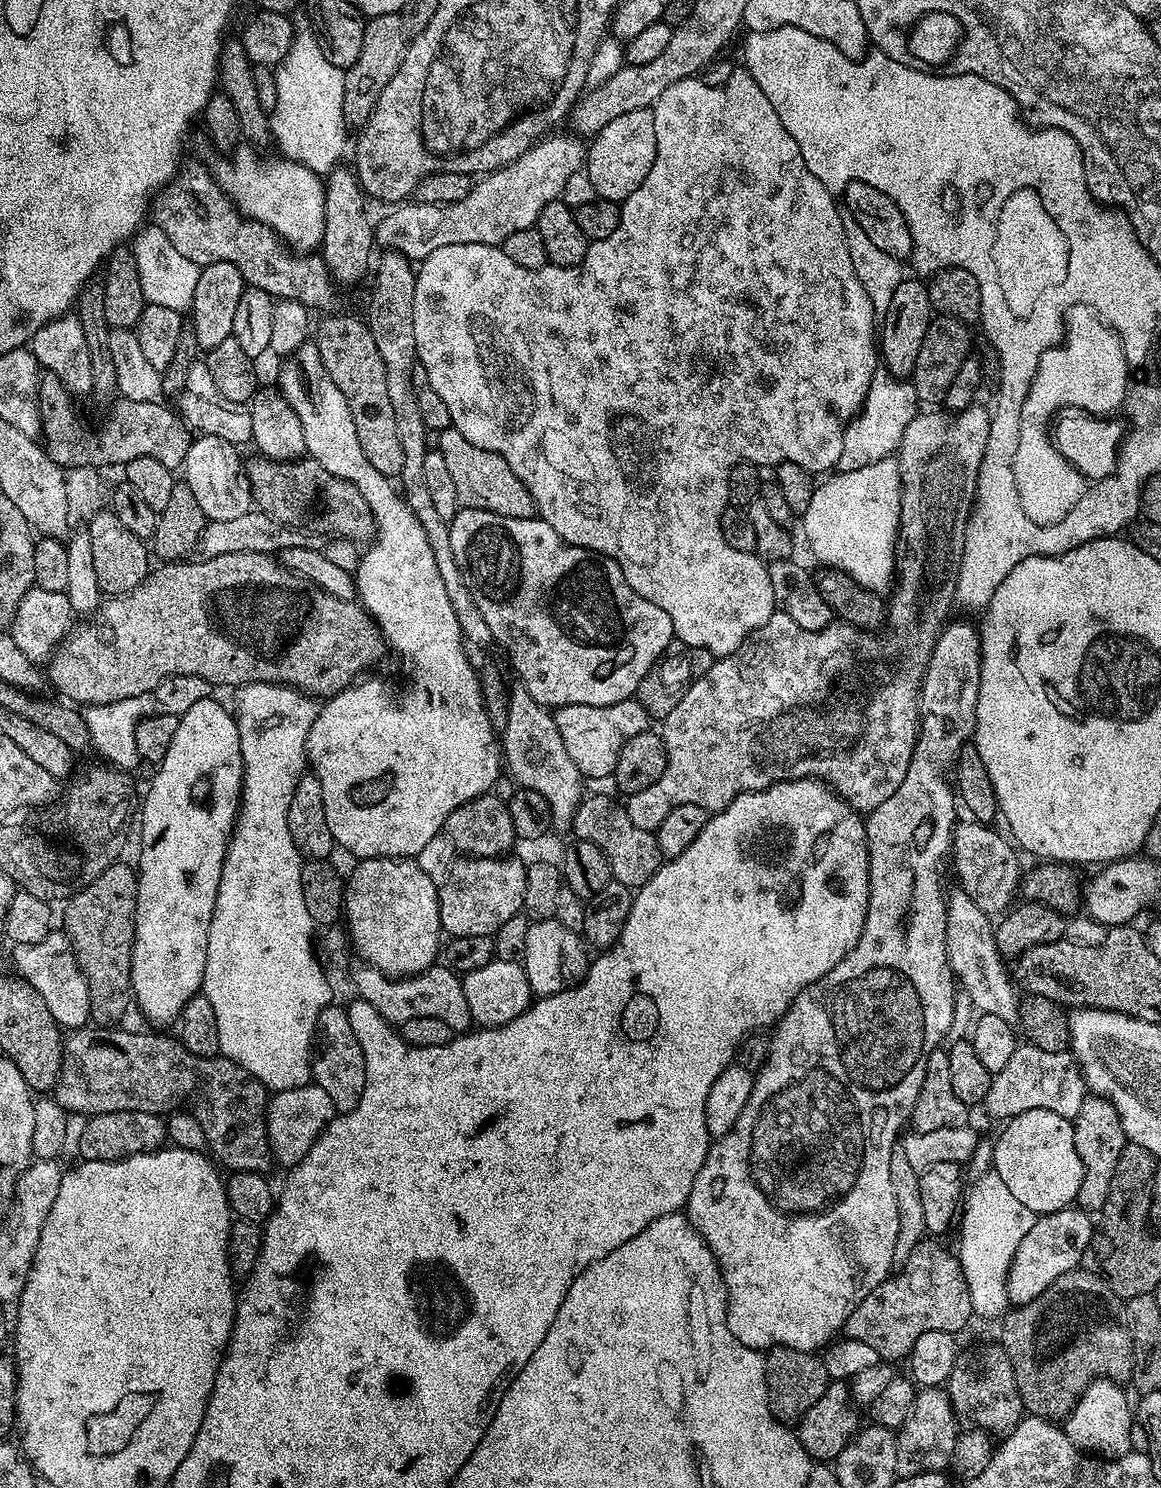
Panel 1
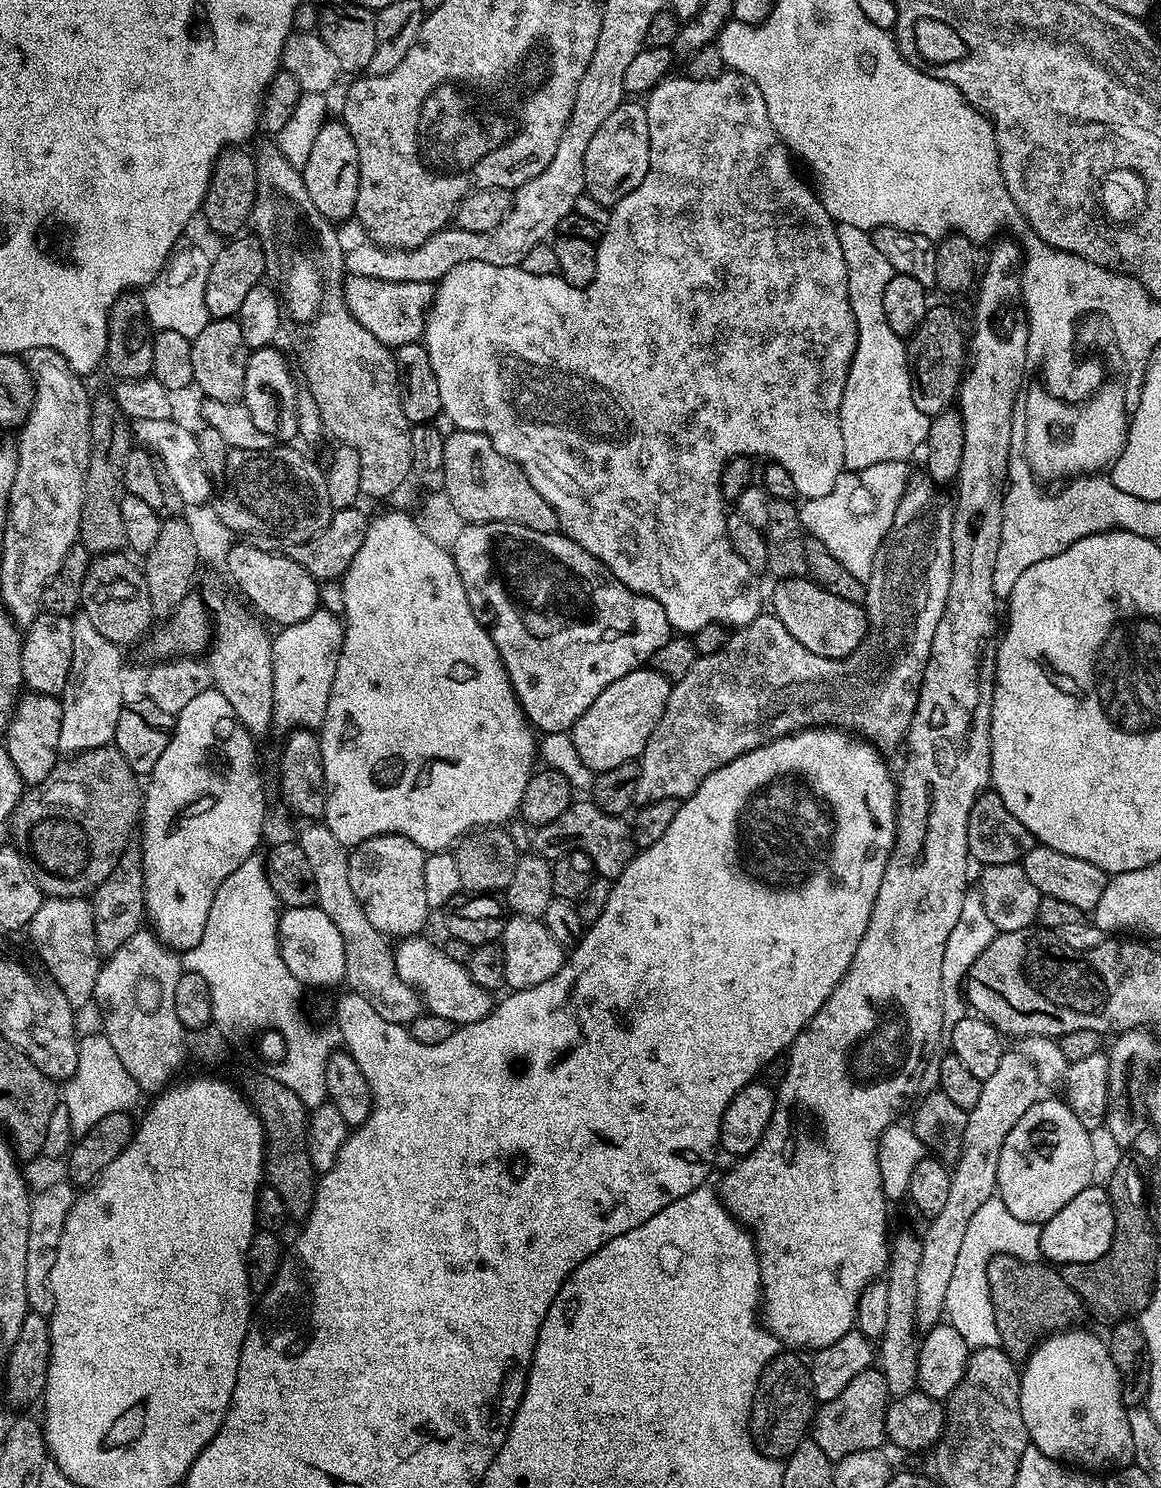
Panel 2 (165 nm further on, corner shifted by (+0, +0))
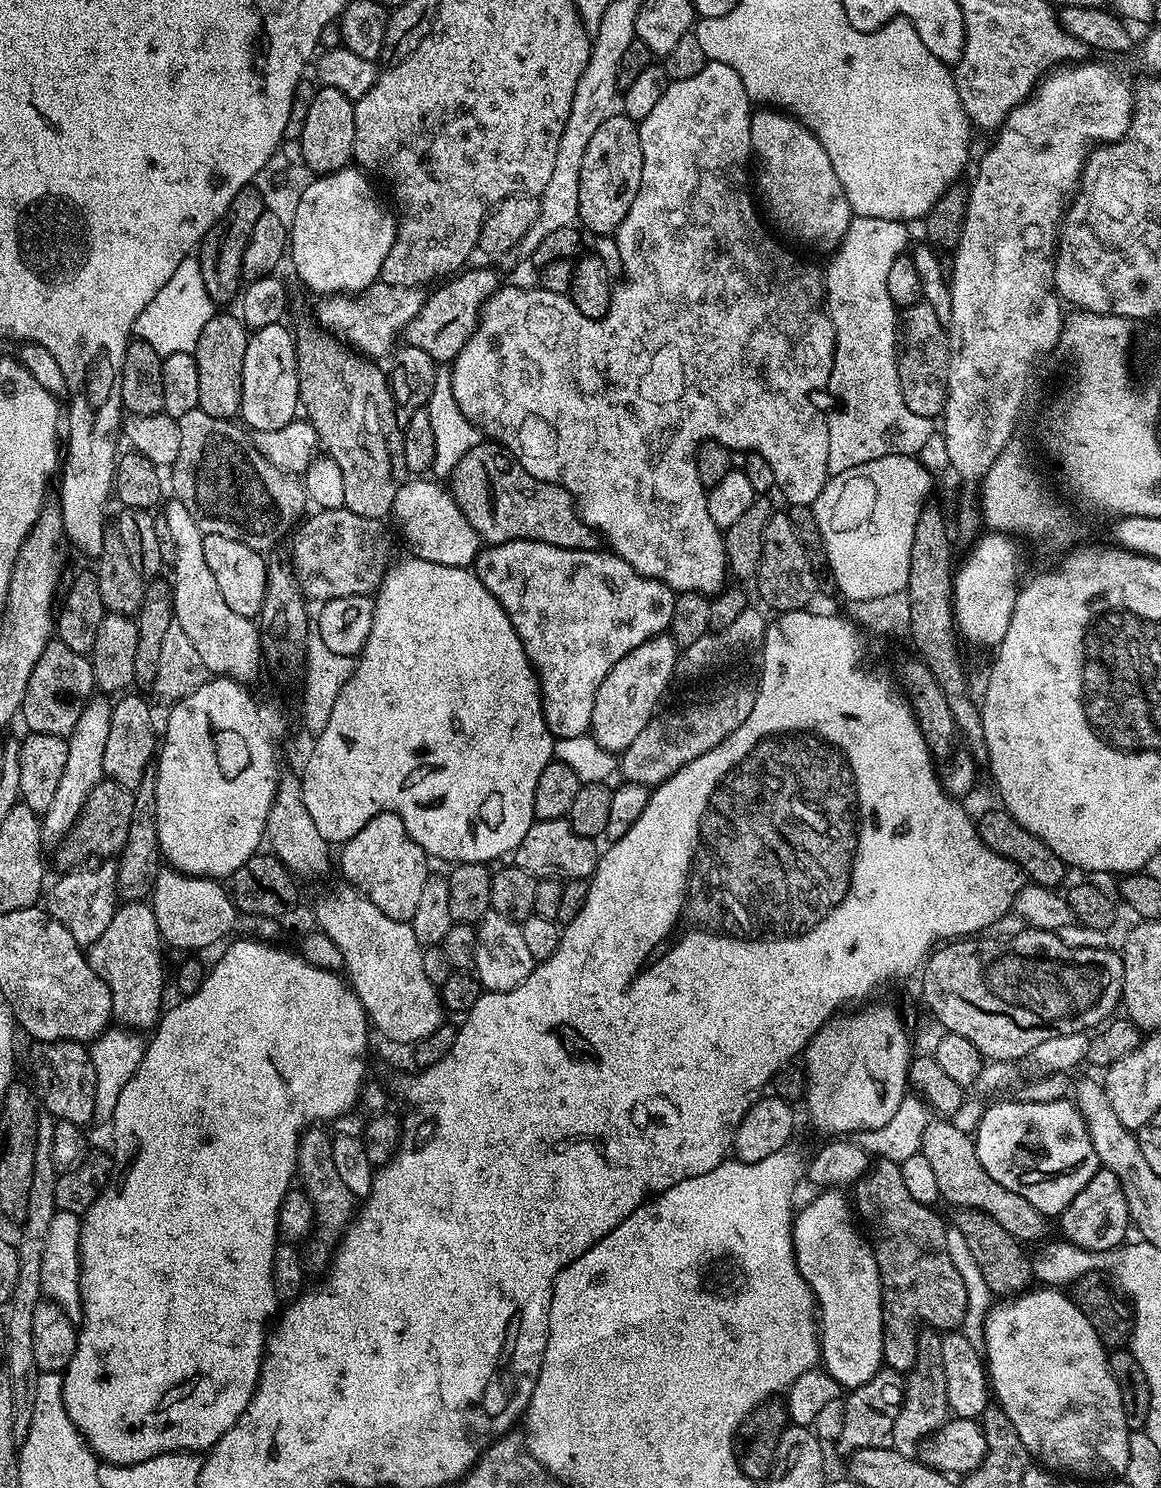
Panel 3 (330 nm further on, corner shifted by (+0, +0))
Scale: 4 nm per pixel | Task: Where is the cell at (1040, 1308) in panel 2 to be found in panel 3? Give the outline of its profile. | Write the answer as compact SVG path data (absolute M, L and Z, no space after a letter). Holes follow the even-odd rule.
M962 1208L950 1220L951 1227L961 1232L966 1238L966 1246L970 1246L970 1254L974 1254L974 1262L978 1262L978 1270L991 1290L993 1297L1011 1298L1027 1289L1033 1283L1032 1266L1029 1253L1023 1252L1021 1241L1015 1240L990 1214L979 1212L973 1208Z

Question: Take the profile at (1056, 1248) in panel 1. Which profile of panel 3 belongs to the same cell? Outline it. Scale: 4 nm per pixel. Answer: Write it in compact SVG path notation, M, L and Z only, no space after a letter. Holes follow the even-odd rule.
M1101 1167L1100 1171L1094 1174L1094 1178L1086 1182L1084 1189L1074 1198L1074 1202L1070 1202L1070 1206L1066 1206L1066 1210L1060 1213L1058 1223L1064 1231L1061 1232L1063 1239L1070 1241L1074 1246L1085 1248L1087 1252L1105 1252L1111 1248L1119 1248L1125 1243L1127 1236L1124 1235L1127 1234L1128 1228L1130 1232L1130 1217L1126 1206L1126 1194L1122 1194L1122 1186L1118 1178L1114 1178L1110 1170Z

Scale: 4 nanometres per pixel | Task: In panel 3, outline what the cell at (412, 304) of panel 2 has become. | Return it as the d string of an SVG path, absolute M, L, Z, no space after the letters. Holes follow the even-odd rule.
M471 268L441 283L437 287L441 288L429 300L427 297L423 301L419 314L406 325L402 333L404 344L426 350L426 354L430 354L430 358L434 358L437 365L444 366L455 360L462 346L470 342L476 323L480 321L480 313L484 311L484 303L501 287L502 281L496 277L494 269Z

